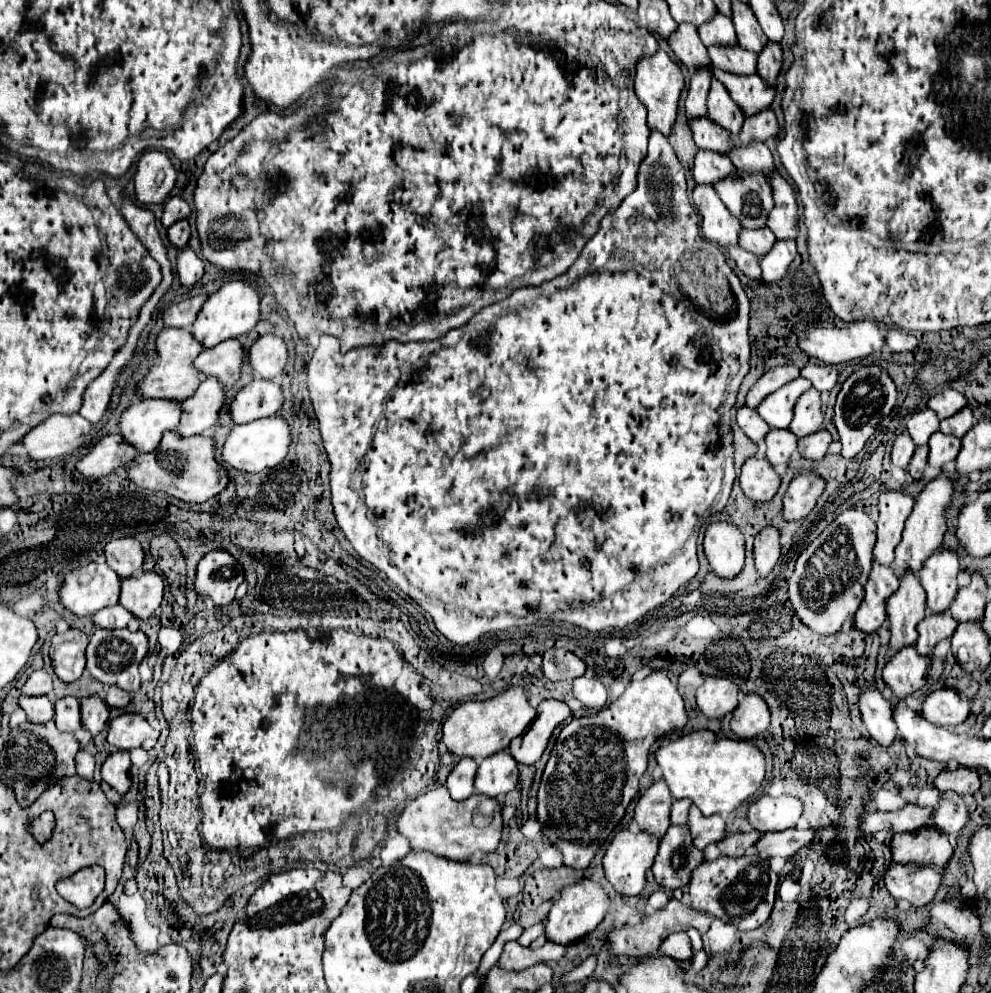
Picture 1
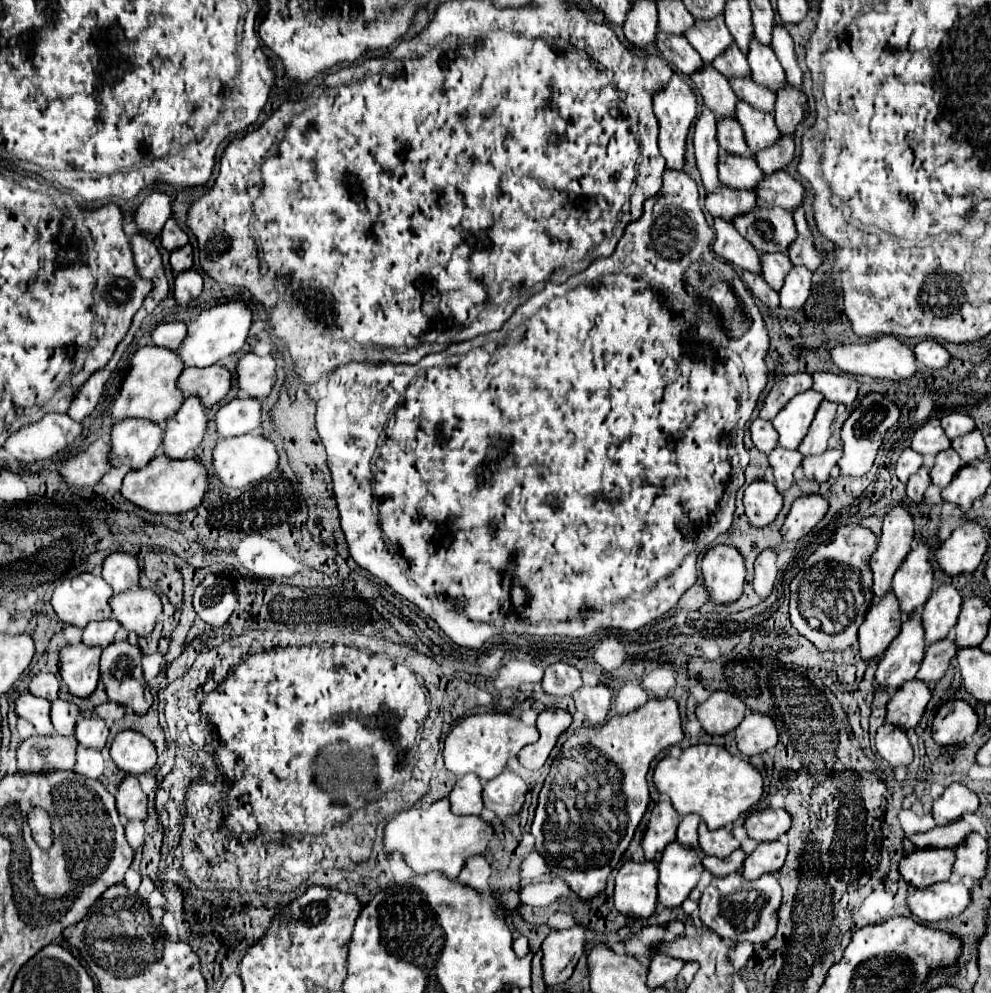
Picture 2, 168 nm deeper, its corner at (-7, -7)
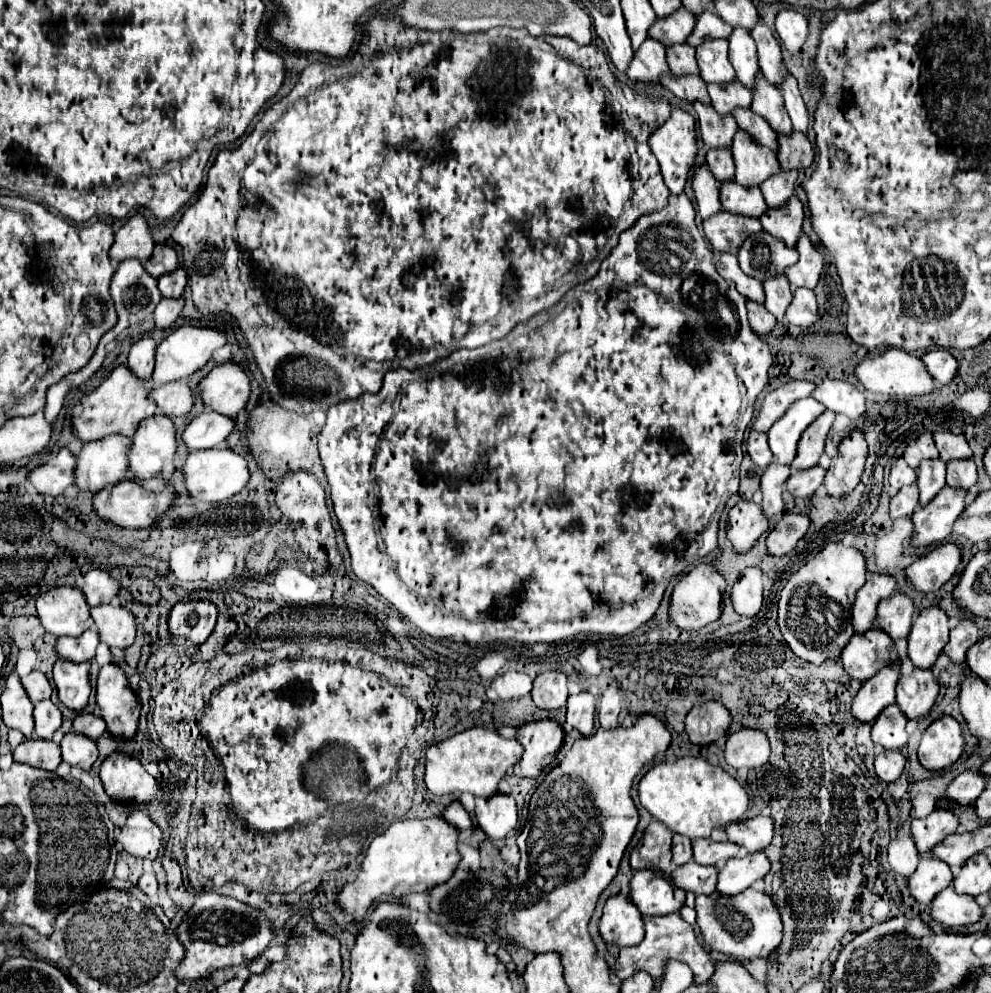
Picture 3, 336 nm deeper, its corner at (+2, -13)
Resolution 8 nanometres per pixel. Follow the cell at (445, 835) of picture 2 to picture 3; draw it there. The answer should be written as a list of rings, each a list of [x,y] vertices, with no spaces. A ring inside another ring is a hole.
[[[423,817],[423,819],[405,819],[405,821],[395,821],[389,825],[389,829],[385,829],[381,835],[377,835],[363,859],[363,873],[353,881],[347,883],[341,893],[339,893],[339,905],[345,909],[347,917],[353,921],[363,921],[367,907],[373,901],[397,901],[401,899],[405,893],[421,893],[431,885],[439,885],[445,883],[453,871],[457,869],[461,855],[457,849],[459,843],[459,829],[451,823],[447,823],[443,817]]]

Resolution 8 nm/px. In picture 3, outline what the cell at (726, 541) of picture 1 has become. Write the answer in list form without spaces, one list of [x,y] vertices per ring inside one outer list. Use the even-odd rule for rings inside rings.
[[[707,563],[695,565],[673,589],[671,595],[671,609],[669,609],[669,617],[675,625],[679,625],[681,629],[701,629],[703,625],[719,619],[721,611],[723,611],[723,591],[727,587],[727,581],[723,579],[723,575]]]

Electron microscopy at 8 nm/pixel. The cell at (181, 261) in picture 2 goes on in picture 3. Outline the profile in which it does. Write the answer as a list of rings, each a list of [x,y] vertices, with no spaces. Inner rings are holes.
[[[177,267],[175,271],[165,273],[165,275],[159,277],[159,291],[161,291],[163,297],[177,299],[177,297],[183,295],[185,283],[187,283],[187,273],[185,273],[183,267]]]

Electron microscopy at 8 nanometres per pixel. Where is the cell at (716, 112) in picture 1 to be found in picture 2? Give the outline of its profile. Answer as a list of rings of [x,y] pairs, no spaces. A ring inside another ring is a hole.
[[[736,119],[718,121],[718,145],[730,155],[748,157],[748,153],[750,153],[744,133],[742,133],[742,127],[738,125]]]

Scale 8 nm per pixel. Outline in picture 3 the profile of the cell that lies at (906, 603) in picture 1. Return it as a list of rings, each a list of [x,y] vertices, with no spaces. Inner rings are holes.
[[[889,663],[873,679],[863,681],[863,687],[855,695],[853,715],[857,721],[873,723],[877,715],[891,703],[895,703],[895,685],[899,679],[901,663]]]

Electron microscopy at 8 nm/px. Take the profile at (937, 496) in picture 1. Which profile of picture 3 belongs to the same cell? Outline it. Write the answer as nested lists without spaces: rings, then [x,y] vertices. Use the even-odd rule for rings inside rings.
[[[895,593],[889,599],[881,599],[877,609],[877,619],[875,619],[877,627],[887,631],[893,639],[907,637],[911,631],[913,611],[915,611],[913,599],[903,593]]]

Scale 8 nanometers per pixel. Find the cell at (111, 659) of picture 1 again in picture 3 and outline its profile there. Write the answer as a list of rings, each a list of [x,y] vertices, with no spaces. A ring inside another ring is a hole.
[[[107,663],[101,667],[95,697],[103,711],[101,717],[107,723],[107,731],[119,739],[131,739],[137,731],[141,703],[119,665]]]

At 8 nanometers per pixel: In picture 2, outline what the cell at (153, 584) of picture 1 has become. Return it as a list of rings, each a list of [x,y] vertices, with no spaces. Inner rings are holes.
[[[142,587],[114,595],[110,599],[110,607],[112,619],[116,619],[126,631],[134,631],[140,637],[152,633],[156,617],[162,613],[158,593]]]

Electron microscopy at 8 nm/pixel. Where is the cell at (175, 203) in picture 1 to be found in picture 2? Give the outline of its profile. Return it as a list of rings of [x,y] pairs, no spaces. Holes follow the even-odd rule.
[[[168,219],[168,221],[166,221],[166,225],[164,225],[164,229],[162,229],[160,239],[162,239],[162,247],[164,247],[166,251],[180,249],[182,245],[186,245],[186,243],[188,243],[188,235],[186,235],[186,231],[184,231],[184,229],[180,229],[180,227],[176,225],[176,221],[174,221],[174,219]]]

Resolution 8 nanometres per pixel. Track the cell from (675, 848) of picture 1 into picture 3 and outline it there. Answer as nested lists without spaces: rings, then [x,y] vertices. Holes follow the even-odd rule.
[[[641,869],[633,873],[629,899],[643,915],[669,915],[685,905],[685,891],[671,877],[661,877],[659,871]]]

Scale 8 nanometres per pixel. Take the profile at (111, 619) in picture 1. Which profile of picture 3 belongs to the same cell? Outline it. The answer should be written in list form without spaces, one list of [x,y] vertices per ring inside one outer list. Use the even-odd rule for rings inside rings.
[[[89,629],[79,637],[59,637],[57,653],[63,659],[83,663],[83,661],[91,661],[95,657],[97,645],[99,645],[99,635],[97,635],[97,631]]]

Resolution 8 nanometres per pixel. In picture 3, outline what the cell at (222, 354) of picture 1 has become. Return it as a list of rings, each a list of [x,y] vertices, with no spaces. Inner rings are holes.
[[[183,379],[153,387],[151,399],[157,403],[159,411],[163,411],[173,419],[185,417],[195,405],[195,393]]]

